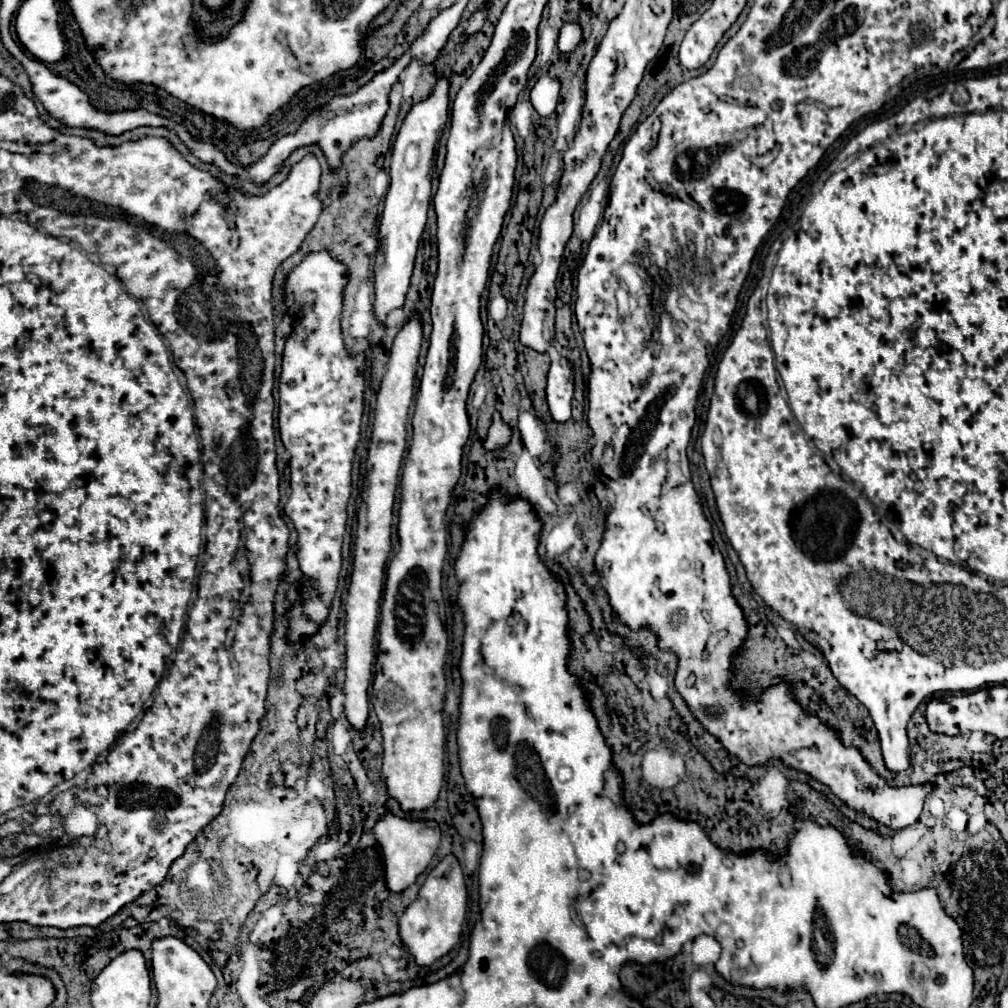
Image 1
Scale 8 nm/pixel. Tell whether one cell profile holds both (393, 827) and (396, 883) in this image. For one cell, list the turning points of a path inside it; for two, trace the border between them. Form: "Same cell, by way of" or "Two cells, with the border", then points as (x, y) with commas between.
Same cell, by way of (403, 855)

